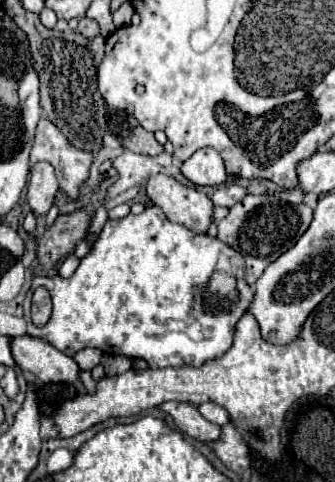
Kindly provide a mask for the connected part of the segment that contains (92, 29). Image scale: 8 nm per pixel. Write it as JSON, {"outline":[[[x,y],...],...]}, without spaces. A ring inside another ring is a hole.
{"outline":[[[83,17],[77,25],[77,31],[83,35],[83,37],[97,37],[99,35],[99,25],[97,21],[89,19],[89,17]]]}

